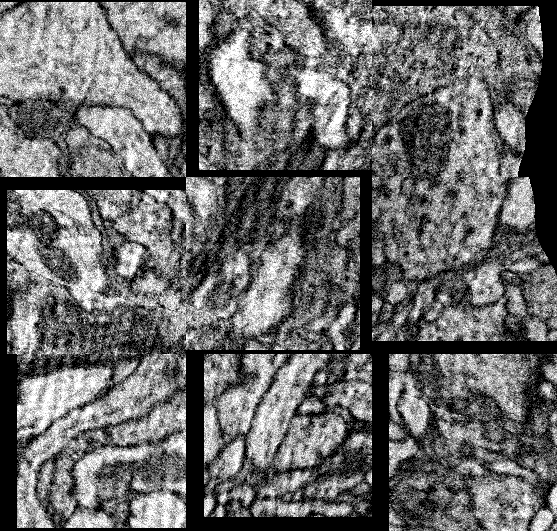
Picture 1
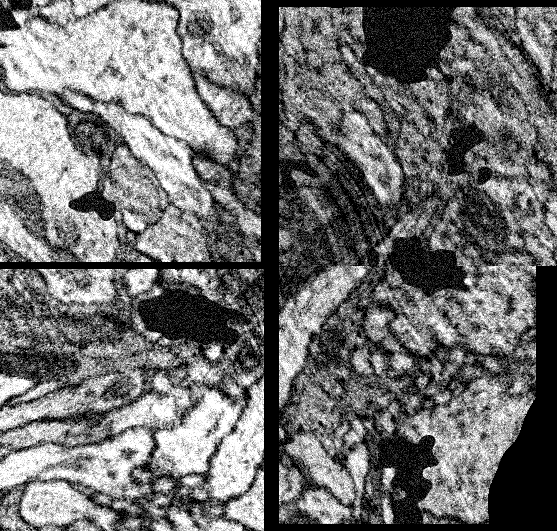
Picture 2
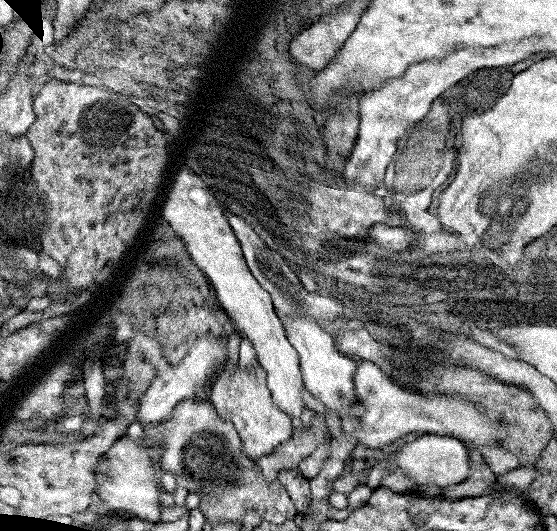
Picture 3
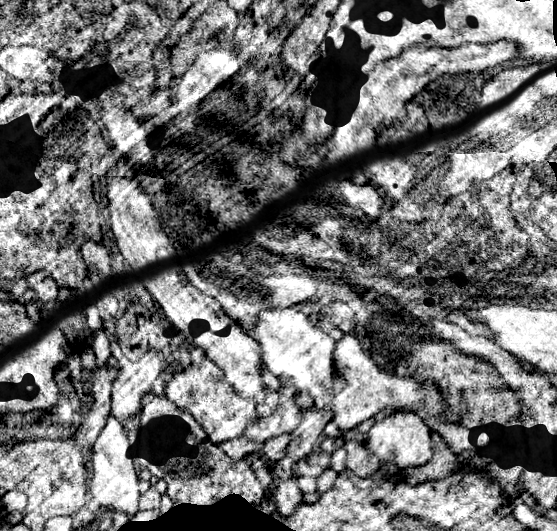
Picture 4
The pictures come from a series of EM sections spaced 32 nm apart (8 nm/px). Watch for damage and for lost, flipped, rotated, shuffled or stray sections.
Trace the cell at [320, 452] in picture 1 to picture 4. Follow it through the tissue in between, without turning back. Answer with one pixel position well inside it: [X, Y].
[203, 392]

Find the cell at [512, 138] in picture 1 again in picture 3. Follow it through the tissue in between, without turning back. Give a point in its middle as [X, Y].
[12, 115]

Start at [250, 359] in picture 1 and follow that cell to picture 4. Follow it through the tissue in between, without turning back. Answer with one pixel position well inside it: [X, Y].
[293, 349]

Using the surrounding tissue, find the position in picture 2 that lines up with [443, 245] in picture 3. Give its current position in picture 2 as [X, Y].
[86, 294]

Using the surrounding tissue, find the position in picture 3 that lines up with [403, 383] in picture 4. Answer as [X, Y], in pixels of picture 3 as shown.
[435, 408]

